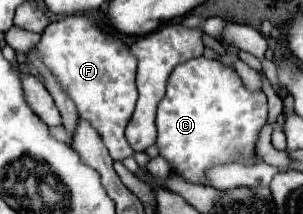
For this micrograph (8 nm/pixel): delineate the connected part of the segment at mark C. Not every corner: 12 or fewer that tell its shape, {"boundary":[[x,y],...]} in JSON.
{"boundary":[[195,57],[175,67],[155,145],[199,185],[259,163],[267,95]]}

